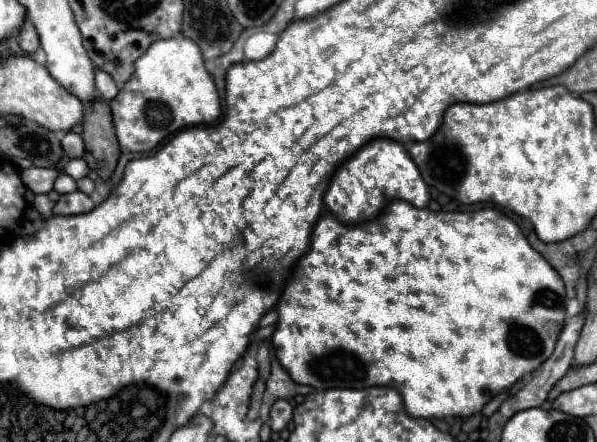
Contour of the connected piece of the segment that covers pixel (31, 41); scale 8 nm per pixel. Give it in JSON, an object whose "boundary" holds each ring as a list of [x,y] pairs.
{"boundary":[[[25,19],[23,27],[21,27],[21,33],[19,33],[19,47],[25,51],[25,53],[35,53],[39,49],[39,35],[33,27],[33,23],[29,19]]]}

